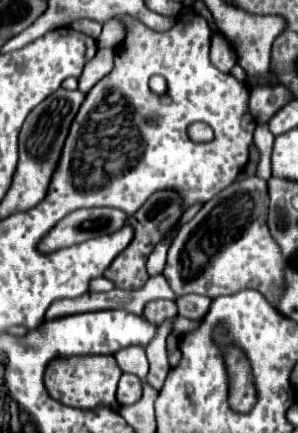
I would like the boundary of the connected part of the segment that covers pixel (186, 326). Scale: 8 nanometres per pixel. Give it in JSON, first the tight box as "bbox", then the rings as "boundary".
{"bbox":[172,316,200,335],"boundary":[[[178,316],[175,318],[173,323],[172,332],[175,331],[179,334],[185,335],[186,333],[189,333],[190,331],[195,330],[200,324],[200,321],[190,321],[187,318],[183,318],[181,316]]]}

